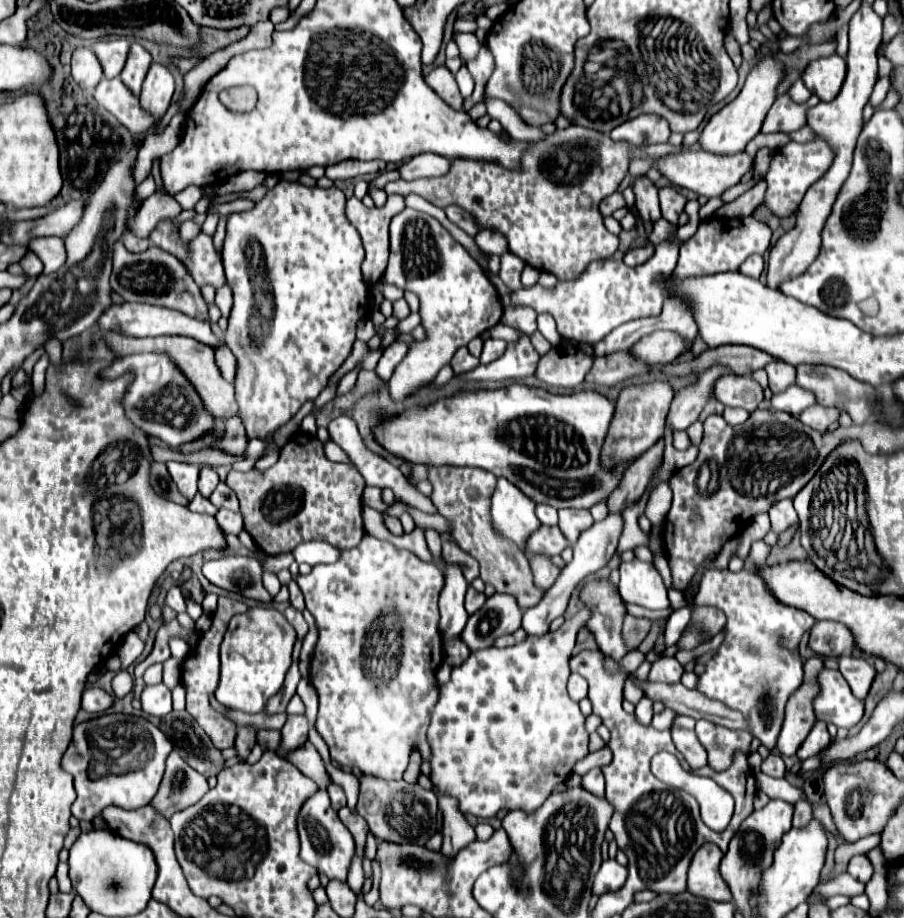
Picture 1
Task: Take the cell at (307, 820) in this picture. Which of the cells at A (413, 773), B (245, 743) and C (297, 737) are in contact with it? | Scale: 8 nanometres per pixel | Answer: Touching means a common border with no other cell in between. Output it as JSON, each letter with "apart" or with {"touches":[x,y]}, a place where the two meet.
{"A":"apart","B":"apart","C":"apart"}

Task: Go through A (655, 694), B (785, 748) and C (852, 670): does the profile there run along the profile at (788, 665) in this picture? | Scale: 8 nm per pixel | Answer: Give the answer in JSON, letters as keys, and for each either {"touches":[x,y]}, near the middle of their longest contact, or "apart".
{"A":{"touches":[724,705]},"B":{"touches":[785,710]},"C":"apart"}

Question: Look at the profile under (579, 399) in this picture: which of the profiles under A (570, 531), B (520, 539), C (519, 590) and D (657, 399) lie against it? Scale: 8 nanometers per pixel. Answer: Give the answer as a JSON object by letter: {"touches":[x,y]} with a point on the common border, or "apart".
{"A":{"touches":[574,508]},"B":{"touches":[518,488]},"C":{"touches":[464,466]},"D":{"touches":[605,442]}}

